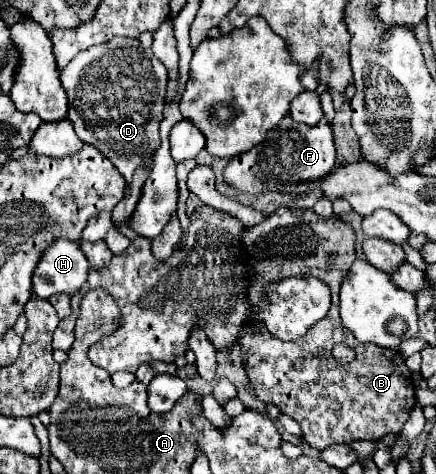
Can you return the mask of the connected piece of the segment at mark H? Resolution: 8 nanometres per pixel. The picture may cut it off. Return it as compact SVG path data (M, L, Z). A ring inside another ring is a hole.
M56 239L44 249L36 265L32 291L40 299L50 299L56 293L74 295L88 279L88 269L88 259L76 241Z

